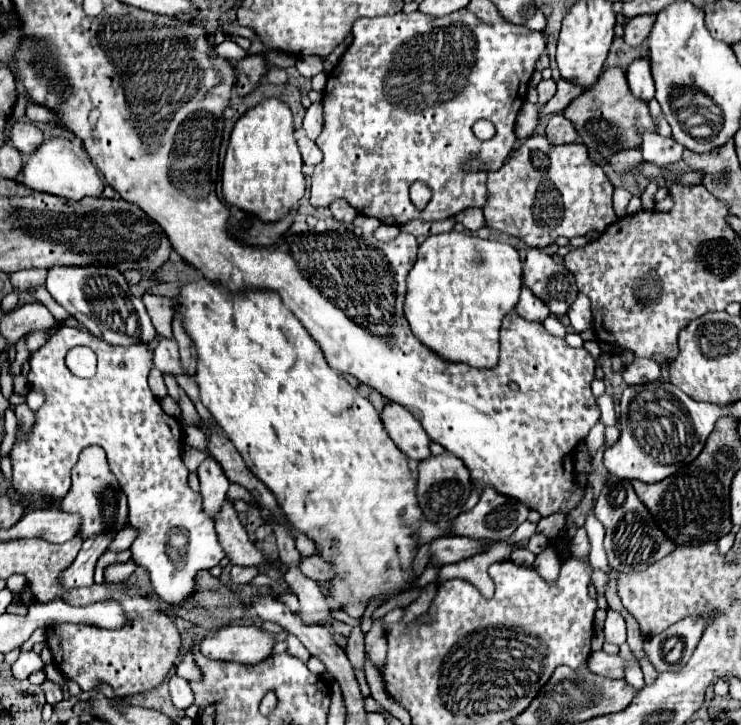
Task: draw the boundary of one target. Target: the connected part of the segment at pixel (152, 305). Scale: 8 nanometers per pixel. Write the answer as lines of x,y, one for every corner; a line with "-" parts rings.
143,295
143,303
147,307
147,313
157,329
159,335
171,337
171,321
173,321
173,301
167,297
157,295

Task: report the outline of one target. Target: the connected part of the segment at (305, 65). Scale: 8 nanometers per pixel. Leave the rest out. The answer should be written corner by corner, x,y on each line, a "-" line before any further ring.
301,57
297,59
295,67
303,77
313,77
323,71
323,59
321,57

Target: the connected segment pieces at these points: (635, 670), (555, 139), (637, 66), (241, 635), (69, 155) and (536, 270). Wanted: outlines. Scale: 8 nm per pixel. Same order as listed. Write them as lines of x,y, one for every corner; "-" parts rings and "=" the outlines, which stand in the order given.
627,643
621,645
621,657
625,659
625,665
627,665
623,679
625,679
633,689
641,689
641,687
645,685
645,683
643,683
643,673
641,673
641,669
639,669
639,663
635,661
631,649
627,647
=
561,113
551,115
545,127
545,137
549,143
571,143
577,139
575,129
571,127
571,121
567,121
=
637,59
629,65
627,69
627,83
631,93
649,103
655,97
655,85
653,85
653,77
651,77
651,67
649,67
649,59
=
227,625
197,641
199,653
209,659
255,665
271,655
273,637
255,625
=
53,137
45,143
41,143
37,147
37,151
27,155
27,161
23,163
23,169
19,173
19,181
33,191
59,195
59,197
73,199
73,201
83,199
87,195
97,197
103,191
103,183
97,175
95,165
91,163
89,155
81,147
71,143
67,137
=
529,249
523,261
523,285
531,289
555,317
567,315
579,293
573,273
553,263
551,255
539,249

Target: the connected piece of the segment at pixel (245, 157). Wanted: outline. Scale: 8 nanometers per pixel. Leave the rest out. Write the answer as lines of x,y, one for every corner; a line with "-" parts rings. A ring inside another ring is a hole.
275,97
263,99
233,125
221,173
223,197
229,205
255,213
263,221
277,221
285,217
305,193
301,165
291,109

